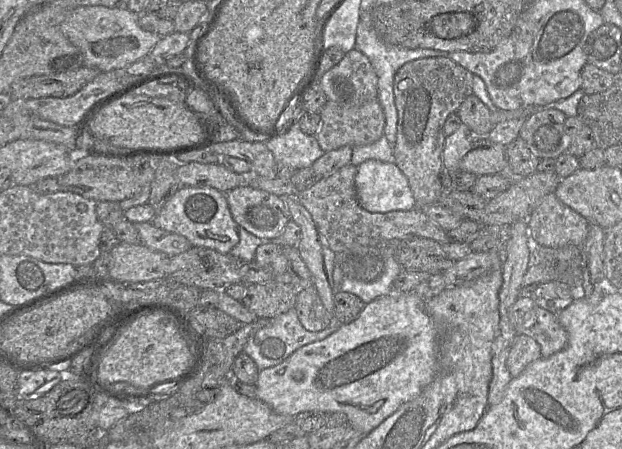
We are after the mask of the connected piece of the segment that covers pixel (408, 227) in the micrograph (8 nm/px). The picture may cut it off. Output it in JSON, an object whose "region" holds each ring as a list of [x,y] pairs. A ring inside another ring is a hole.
{"region":[[[345,165],[332,175],[322,178],[310,188],[297,194],[298,201],[310,213],[321,243],[334,253],[355,247],[394,243],[406,236],[419,236],[432,239],[441,244],[453,242],[447,231],[431,221],[424,209],[397,210],[386,213],[369,212],[359,204],[355,175],[357,166]]]}

